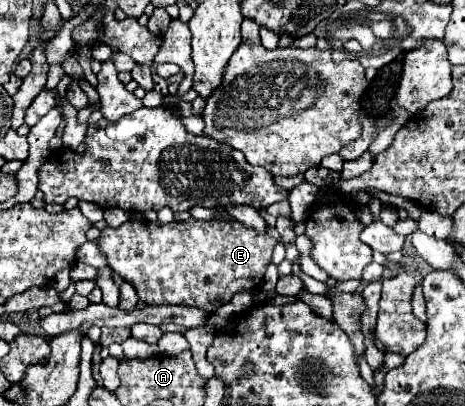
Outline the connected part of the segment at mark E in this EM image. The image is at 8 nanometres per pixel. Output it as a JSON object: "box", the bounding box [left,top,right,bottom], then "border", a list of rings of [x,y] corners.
{"box":[99,219,275,313],"border":[[[187,219],[183,223],[167,223],[157,227],[155,221],[127,221],[121,227],[107,227],[99,237],[101,251],[107,255],[107,263],[113,271],[117,271],[125,281],[131,281],[137,289],[137,295],[147,305],[193,305],[213,313],[217,307],[227,303],[235,293],[257,289],[263,281],[265,269],[271,261],[271,253],[275,247],[275,239],[269,235],[261,235],[253,229],[247,229],[239,221],[197,221]]]}

